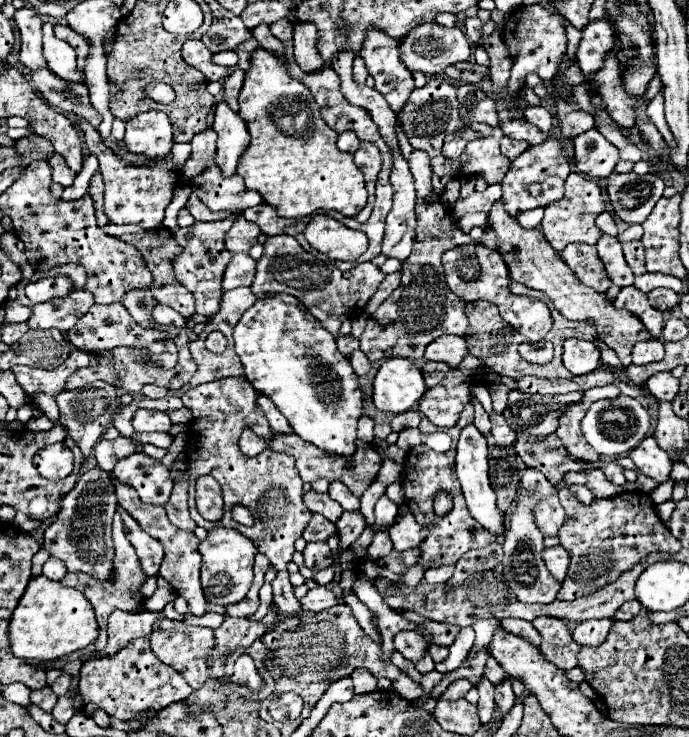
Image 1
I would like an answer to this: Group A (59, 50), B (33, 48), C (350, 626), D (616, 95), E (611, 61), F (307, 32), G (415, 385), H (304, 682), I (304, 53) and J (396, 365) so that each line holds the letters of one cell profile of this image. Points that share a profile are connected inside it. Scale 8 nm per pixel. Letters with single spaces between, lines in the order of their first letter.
A
B
C H
D E
F I
G J

